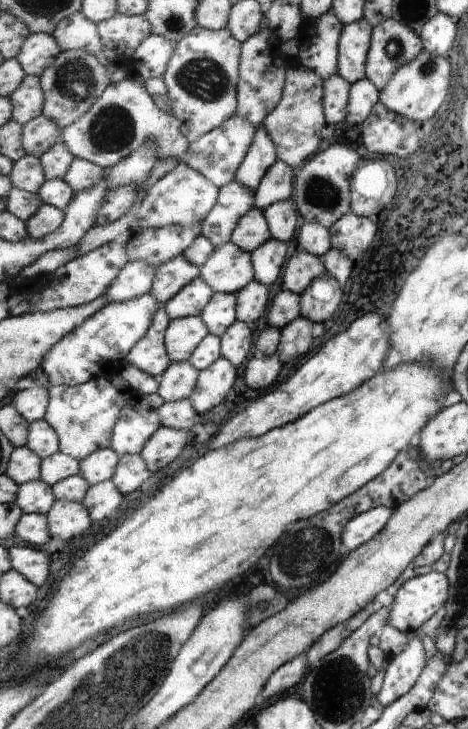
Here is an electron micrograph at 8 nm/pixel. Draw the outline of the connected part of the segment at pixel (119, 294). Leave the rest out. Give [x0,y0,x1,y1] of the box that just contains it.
[105,261,155,304]

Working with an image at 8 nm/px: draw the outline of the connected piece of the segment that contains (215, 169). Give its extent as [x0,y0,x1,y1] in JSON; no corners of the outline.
[181,115,258,188]

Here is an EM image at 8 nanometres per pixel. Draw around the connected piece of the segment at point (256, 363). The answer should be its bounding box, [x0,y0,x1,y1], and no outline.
[244,355,283,390]

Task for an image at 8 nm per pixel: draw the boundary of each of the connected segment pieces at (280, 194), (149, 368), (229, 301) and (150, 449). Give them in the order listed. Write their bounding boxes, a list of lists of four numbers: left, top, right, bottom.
[[254,161,294,210],[128,306,172,378],[199,294,237,337],[140,427,186,472]]

